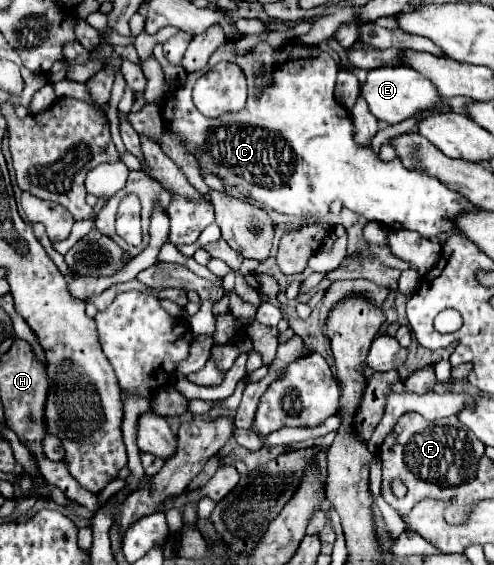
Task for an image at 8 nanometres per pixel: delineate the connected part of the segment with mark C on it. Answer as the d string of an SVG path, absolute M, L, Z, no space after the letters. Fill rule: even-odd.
M226 42L220 46L208 66L204 70L198 70L194 74L188 74L186 82L180 84L176 90L176 96L168 96L162 114L166 122L170 122L170 128L186 138L188 150L200 160L200 152L196 146L208 146L208 164L204 170L214 172L220 180L234 184L230 178L224 176L224 172L234 172L238 178L242 178L242 184L236 188L246 196L256 200L254 204L262 204L264 208L272 208L280 214L288 216L300 216L300 218L322 218L328 214L328 206L334 200L340 200L346 208L350 208L356 214L362 214L370 222L380 222L388 226L388 230L414 230L424 238L434 238L440 234L450 234L456 224L454 220L466 212L476 210L476 206L464 198L462 194L446 188L438 178L418 172L418 170L408 170L404 168L400 158L394 158L390 162L384 162L372 146L362 146L356 144L354 140L354 126L350 112L336 102L334 98L334 86L336 86L336 74L338 74L338 64L332 60L332 56L318 46L302 46L302 44L286 44L282 50L272 50L268 44L258 44L252 52L248 52L244 58L236 56L232 52L234 42ZM220 60L234 62L242 68L246 80L248 80L248 100L242 112L236 114L226 114L222 118L210 120L202 116L194 102L192 102L192 88L194 82L208 72L214 64ZM262 66L262 72L266 78L270 78L270 86L266 86L262 98L254 98L254 70Z

